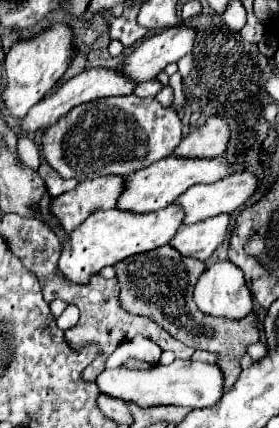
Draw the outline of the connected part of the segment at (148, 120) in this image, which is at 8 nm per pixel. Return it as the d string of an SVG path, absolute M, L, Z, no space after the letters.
M129 94L117 98L91 100L87 102L87 106L75 106L73 110L69 110L69 114L57 120L57 124L51 124L49 128L43 130L41 154L61 178L75 178L81 182L111 174L129 176L135 170L141 170L151 162L157 162L173 154L179 142L181 142L181 124L173 108L163 108L155 98L139 98L135 94Z

